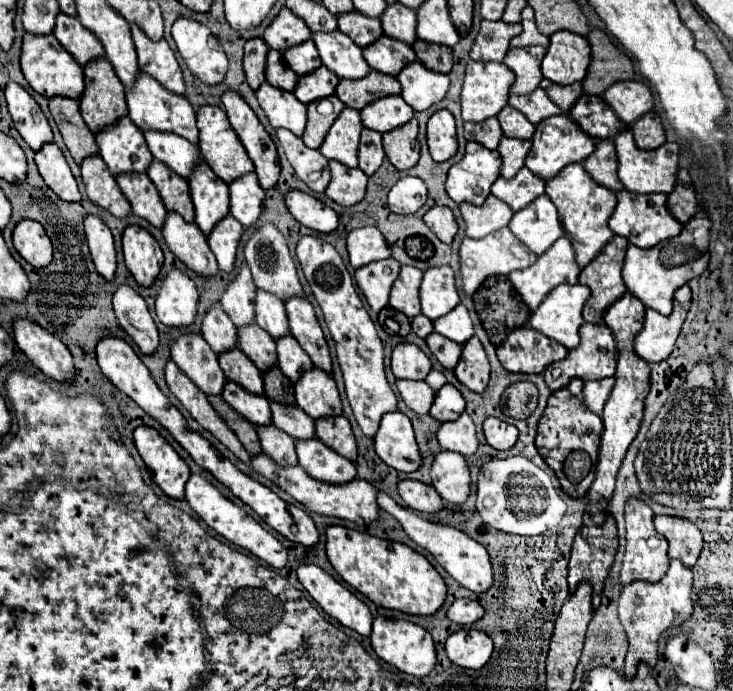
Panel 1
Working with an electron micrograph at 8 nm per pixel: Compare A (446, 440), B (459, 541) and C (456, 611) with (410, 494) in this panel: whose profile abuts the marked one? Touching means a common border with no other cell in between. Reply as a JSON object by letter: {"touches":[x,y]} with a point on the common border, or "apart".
{"A":"apart","B":{"touches":[411,509]},"C":"apart"}

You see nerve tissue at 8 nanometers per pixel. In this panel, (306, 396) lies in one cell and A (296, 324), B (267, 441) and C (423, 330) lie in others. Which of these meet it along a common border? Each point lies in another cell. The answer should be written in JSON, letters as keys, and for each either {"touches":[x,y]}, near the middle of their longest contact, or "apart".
{"A":{"touches":[323,370]},"B":"apart","C":"apart"}

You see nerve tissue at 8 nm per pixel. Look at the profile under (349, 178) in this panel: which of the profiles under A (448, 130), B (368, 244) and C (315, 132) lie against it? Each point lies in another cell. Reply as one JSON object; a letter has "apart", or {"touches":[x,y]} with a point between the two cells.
{"A":"apart","B":"apart","C":"apart"}

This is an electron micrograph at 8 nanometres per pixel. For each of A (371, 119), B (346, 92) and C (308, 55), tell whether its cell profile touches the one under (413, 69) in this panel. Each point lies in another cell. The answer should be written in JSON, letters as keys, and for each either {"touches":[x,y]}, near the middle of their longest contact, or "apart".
{"A":{"touches":[407,103]},"B":{"touches":[400,85]},"C":"apart"}

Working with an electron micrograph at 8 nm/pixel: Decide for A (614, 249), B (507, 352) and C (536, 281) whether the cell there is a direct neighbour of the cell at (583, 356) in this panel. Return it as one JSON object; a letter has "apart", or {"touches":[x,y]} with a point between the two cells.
{"A":{"touches":[593,322]},"B":{"touches":[563,358]},"C":"apart"}

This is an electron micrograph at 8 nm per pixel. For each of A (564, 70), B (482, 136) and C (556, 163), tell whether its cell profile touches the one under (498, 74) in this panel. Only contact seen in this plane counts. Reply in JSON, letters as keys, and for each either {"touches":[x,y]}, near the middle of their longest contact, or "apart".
{"A":"apart","B":{"touches":[480,121]},"C":"apart"}

